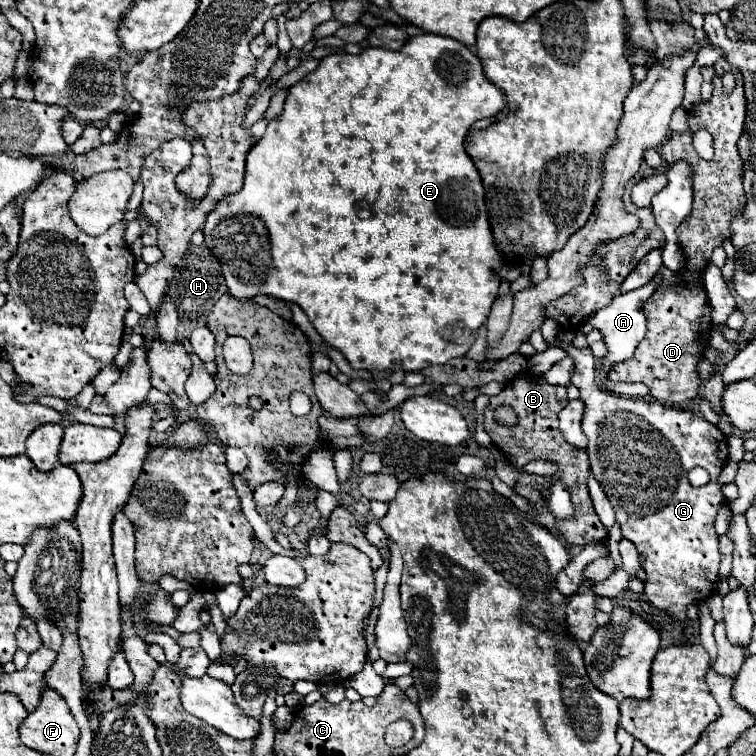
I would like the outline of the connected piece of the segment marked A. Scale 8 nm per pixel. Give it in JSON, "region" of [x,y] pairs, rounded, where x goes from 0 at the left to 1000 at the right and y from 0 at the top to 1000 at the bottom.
{"region":[[[860,373],[839,386],[825,386],[820,392],[815,392],[810,397],[810,402],[804,402],[802,407],[796,407],[794,413],[783,415],[775,422],[767,431],[767,438],[772,442],[778,442],[784,435],[794,437],[799,442],[799,452],[804,458],[804,468],[799,474],[799,484],[810,484],[815,479],[823,479],[823,476],[831,476],[836,474],[844,452],[852,447],[854,442],[854,418],[852,418],[852,399],[862,392],[862,386],[868,384],[868,373]]]}

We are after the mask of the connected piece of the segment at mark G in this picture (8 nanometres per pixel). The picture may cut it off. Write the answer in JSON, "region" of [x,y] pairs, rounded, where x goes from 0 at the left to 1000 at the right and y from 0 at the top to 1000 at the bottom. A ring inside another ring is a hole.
{"region":[[[746,452],[741,458],[762,479],[757,508],[765,511],[767,529],[772,529],[775,534],[770,569],[778,579],[775,598],[780,606],[783,627],[788,630],[788,635],[794,638],[794,643],[799,646],[804,661],[815,675],[815,688],[823,698],[823,709],[839,717],[847,730],[849,751],[854,757],[852,783],[868,804],[881,807],[894,820],[907,820],[907,802],[939,791],[947,783],[950,772],[952,730],[944,701],[944,685],[950,669],[958,661],[958,653],[950,640],[950,627],[958,611],[963,608],[960,577],[947,563],[934,558],[929,550],[915,548],[910,542],[894,542],[873,532],[807,524],[807,519],[794,516],[786,503],[783,463],[780,460],[765,463],[757,455]],[[921,616],[929,616],[939,627],[939,638],[934,643],[918,646],[910,638],[910,624]]]}

